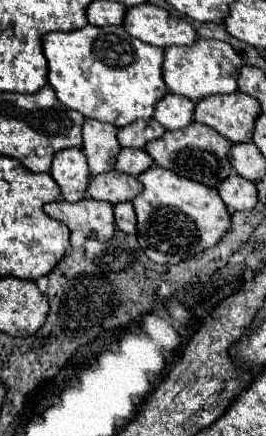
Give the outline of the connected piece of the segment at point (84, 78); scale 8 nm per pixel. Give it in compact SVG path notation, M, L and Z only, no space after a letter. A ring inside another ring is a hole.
M85 26L73 32L51 32L43 40L43 54L49 64L49 84L57 92L59 102L81 112L85 118L123 128L135 120L149 120L155 114L155 104L167 94L163 82L163 50L131 38L123 26Z

